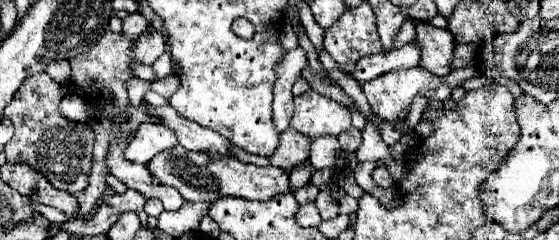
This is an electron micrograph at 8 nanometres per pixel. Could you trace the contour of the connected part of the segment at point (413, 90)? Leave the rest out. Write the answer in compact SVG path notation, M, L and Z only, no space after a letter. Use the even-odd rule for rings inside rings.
M416 66L412 70L392 70L392 72L386 72L370 82L364 82L362 84L362 92L366 94L368 98L368 104L372 108L372 112L376 116L380 116L382 120L388 120L388 122L394 122L396 118L400 118L402 114L408 114L410 112L410 102L414 96L426 96L428 100L450 100L450 94L452 94L452 88L460 86L464 80L476 76L476 68L474 66L466 66L466 68L458 68L458 70L452 70L448 76L434 76L430 72L426 72L424 68Z

